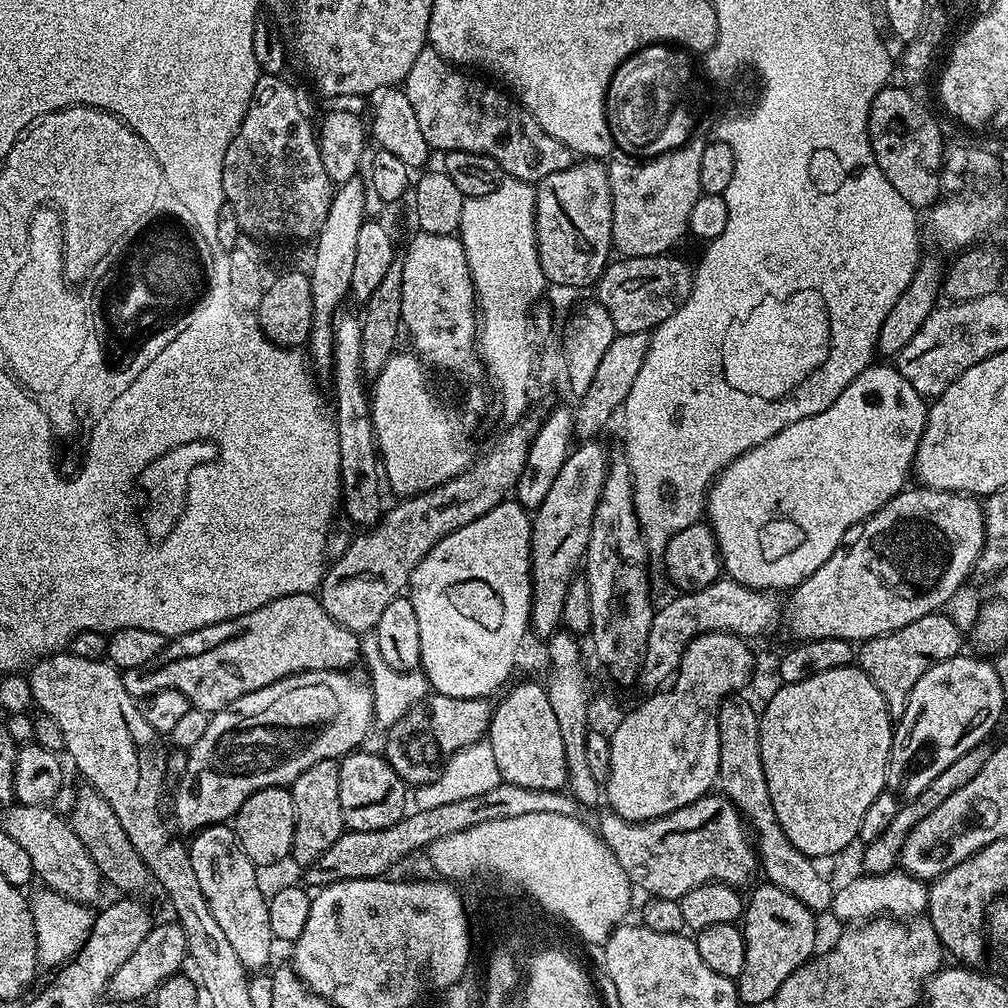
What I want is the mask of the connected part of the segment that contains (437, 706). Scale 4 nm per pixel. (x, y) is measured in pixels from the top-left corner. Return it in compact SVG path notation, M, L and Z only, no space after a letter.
M439 694L427 697L426 702L421 702L412 707L404 717L394 725L394 733L388 740L388 752L386 759L390 767L396 771L404 783L408 786L429 784L440 776L442 765L449 756L460 752L472 744L481 743L485 739L488 723L492 720L493 705L487 699L475 700L474 698L450 698Z

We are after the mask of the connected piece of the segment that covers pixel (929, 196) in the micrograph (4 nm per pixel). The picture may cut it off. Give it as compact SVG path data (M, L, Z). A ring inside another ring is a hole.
M885 86L874 98L868 115L868 137L874 158L890 178L890 186L917 210L927 210L941 199L940 178L945 162L946 143L940 124L904 88Z

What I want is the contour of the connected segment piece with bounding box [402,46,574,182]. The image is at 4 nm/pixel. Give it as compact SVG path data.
M426 46L422 54L418 54L414 66L410 66L410 74L403 82L402 89L418 118L419 129L432 150L440 148L441 153L486 154L500 163L505 177L529 182L539 182L546 178L546 174L558 174L558 170L566 170L573 164L574 153L562 142L558 142L558 138L546 134L546 130L542 130L540 123L532 117L523 103L517 102L507 91L499 92L495 83L487 84L486 81L479 80L476 76L467 76L464 72L467 71L463 67L445 60L433 48Z

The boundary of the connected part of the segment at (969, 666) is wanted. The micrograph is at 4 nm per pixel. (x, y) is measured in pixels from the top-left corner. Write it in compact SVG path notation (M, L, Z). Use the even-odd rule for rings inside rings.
M951 656L946 662L930 666L930 670L926 670L926 674L922 674L922 678L914 682L914 690L910 690L910 698L904 707L904 716L916 716L916 721L901 736L899 733L893 739L892 757L888 763L887 787L895 792L897 797L909 801L922 794L922 790L926 790L926 786L930 786L930 782L934 782L934 778L938 778L942 770L946 770L946 766L951 766L957 758L962 758L962 754L985 743L989 739L987 736L995 730L996 723L1004 712L1006 695L995 663L991 659L976 656Z

